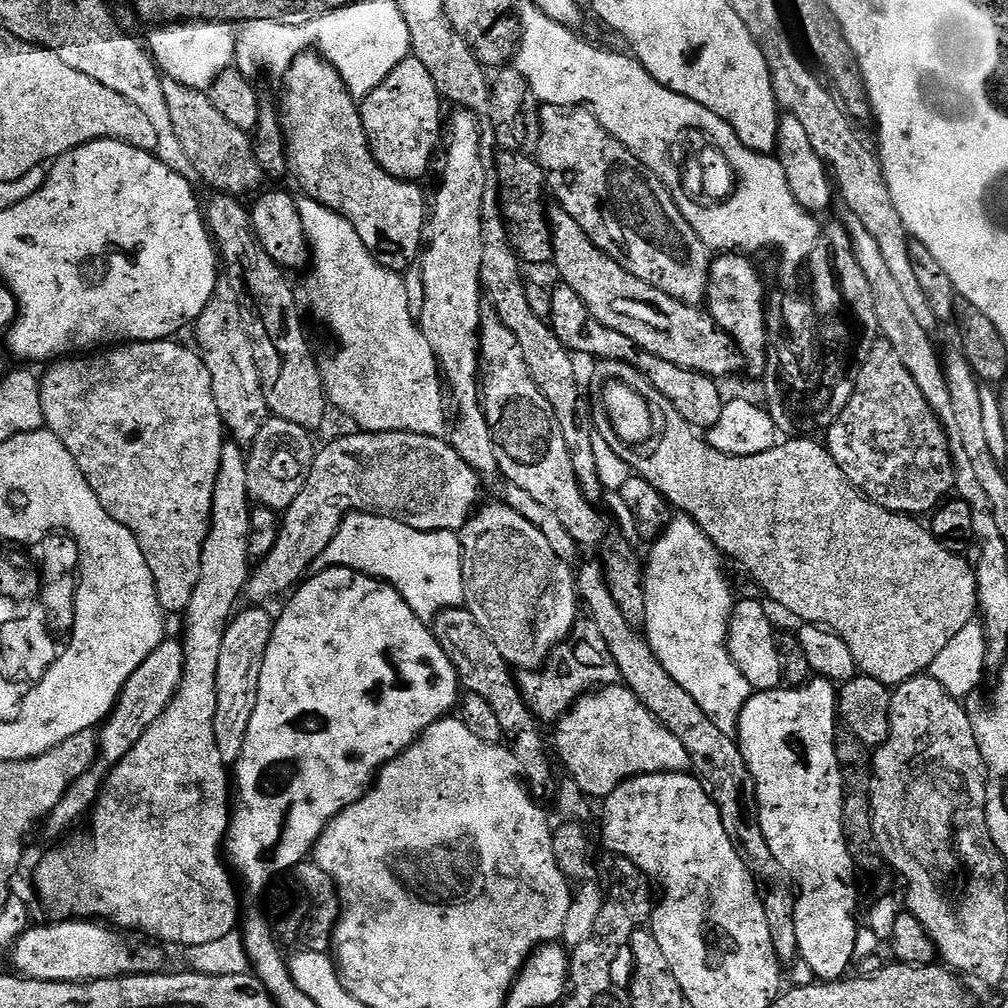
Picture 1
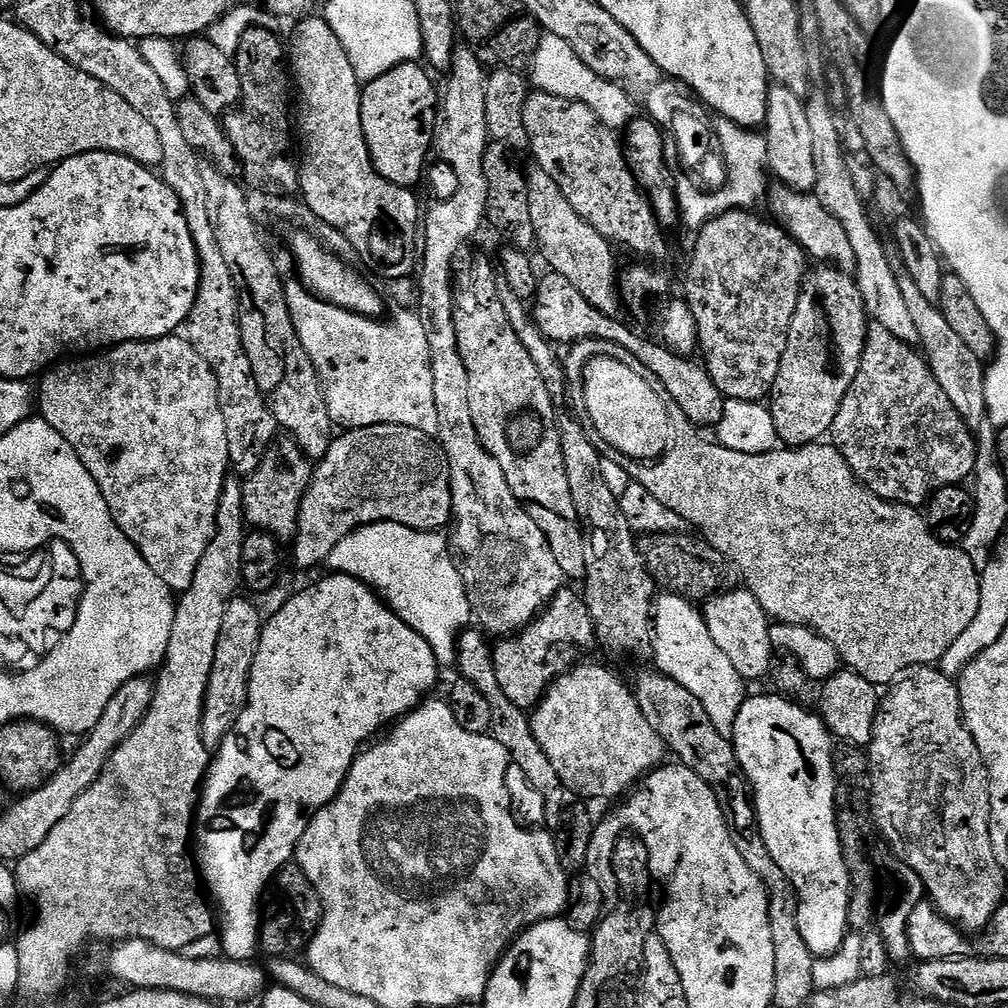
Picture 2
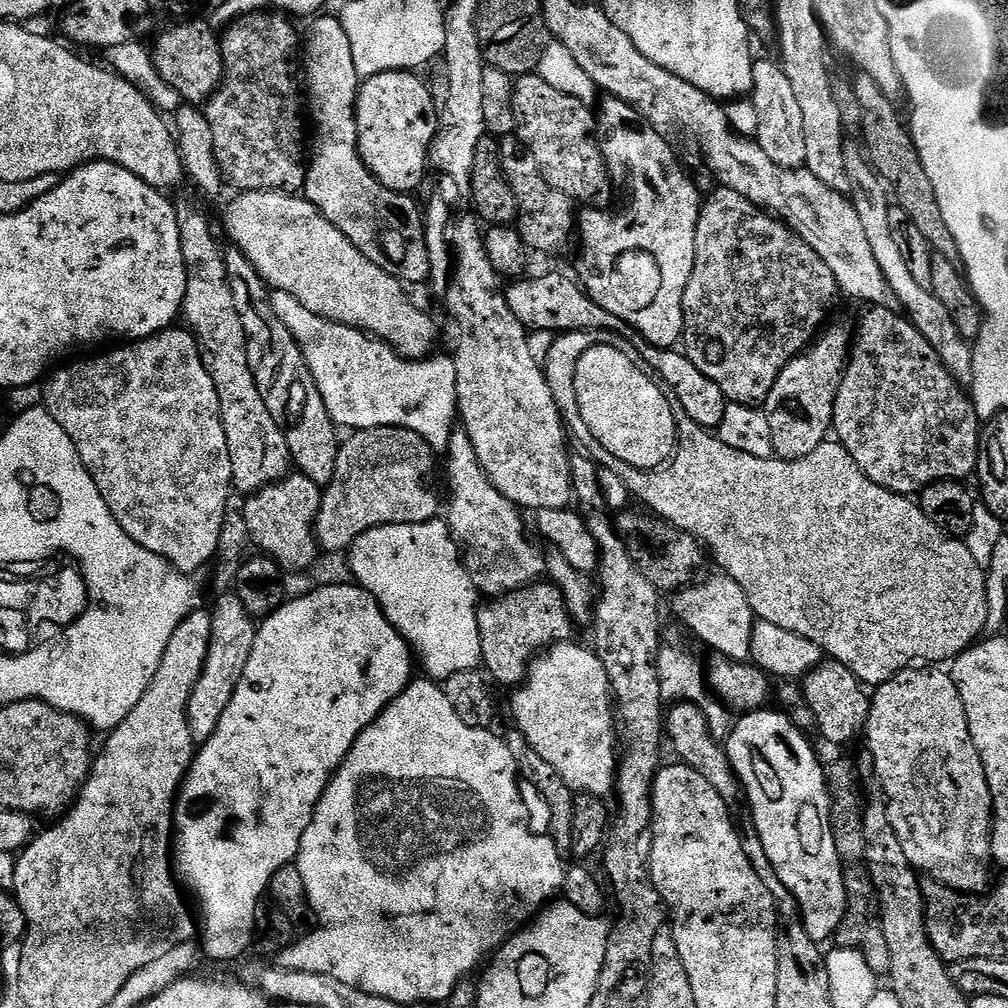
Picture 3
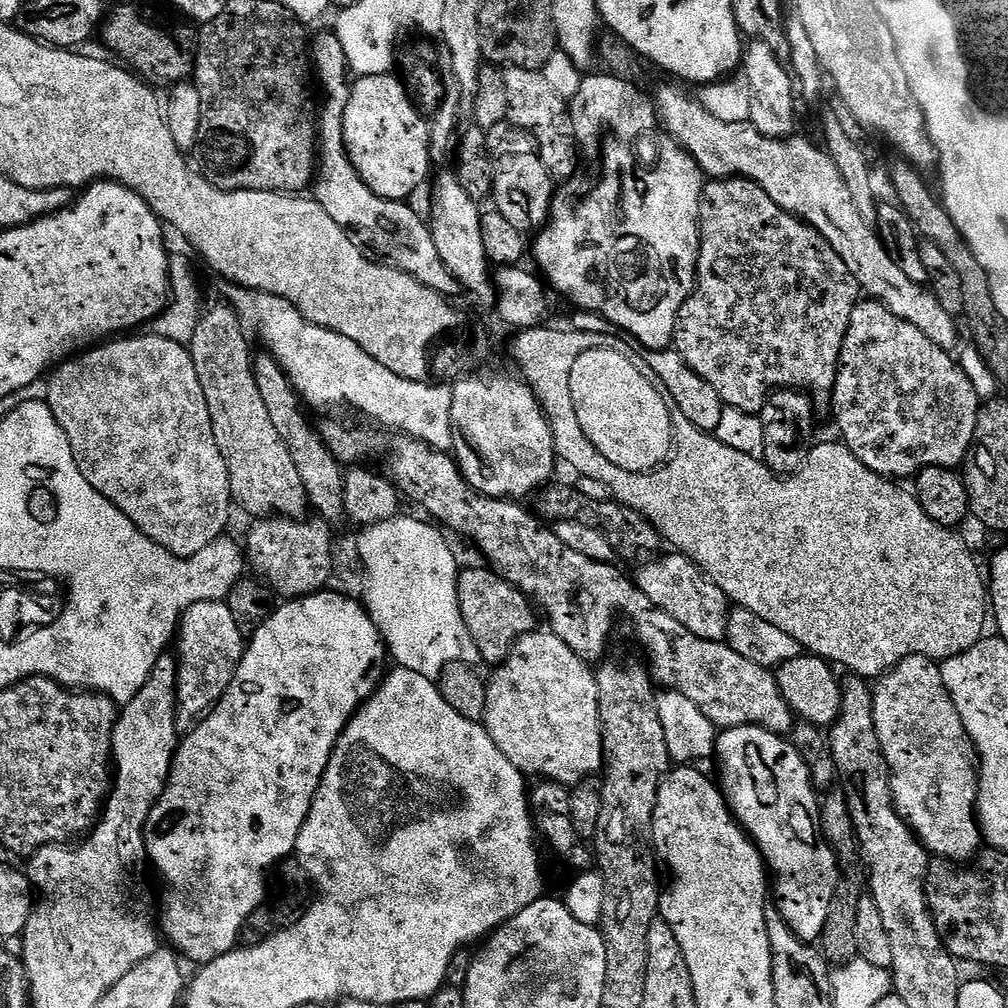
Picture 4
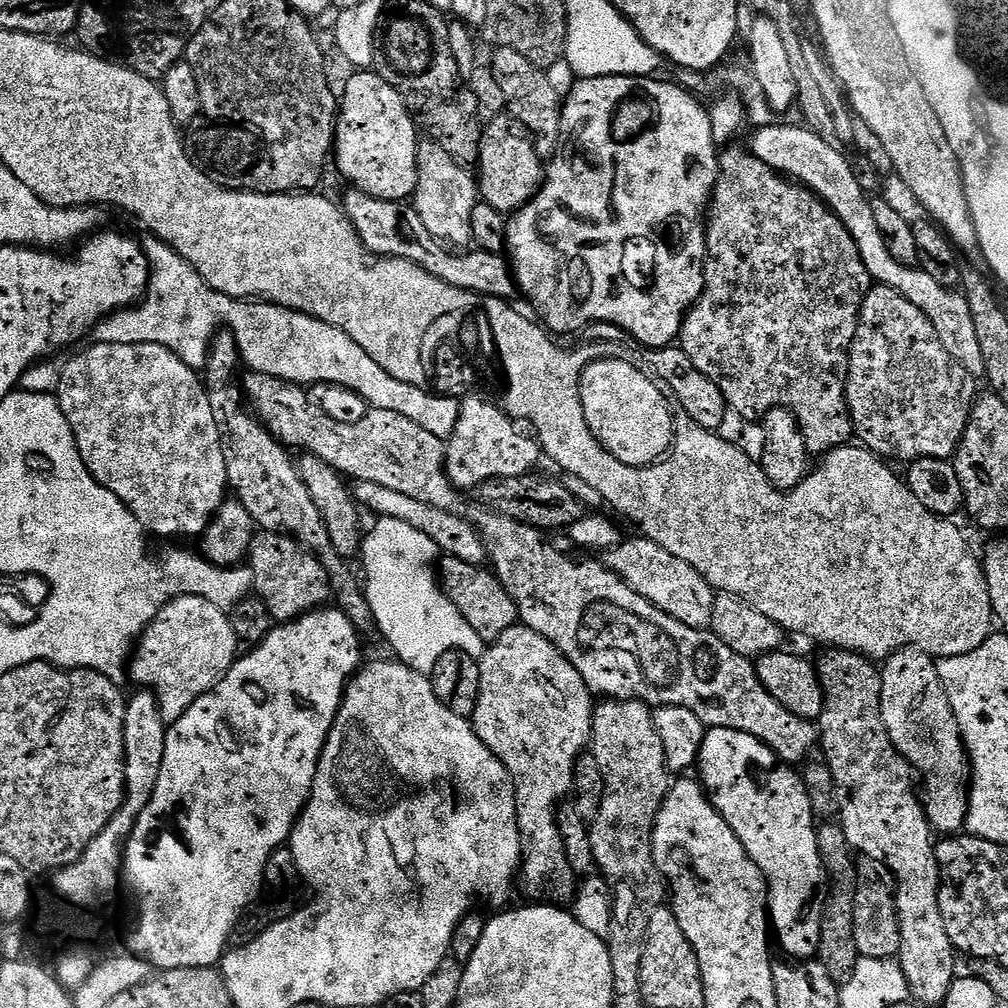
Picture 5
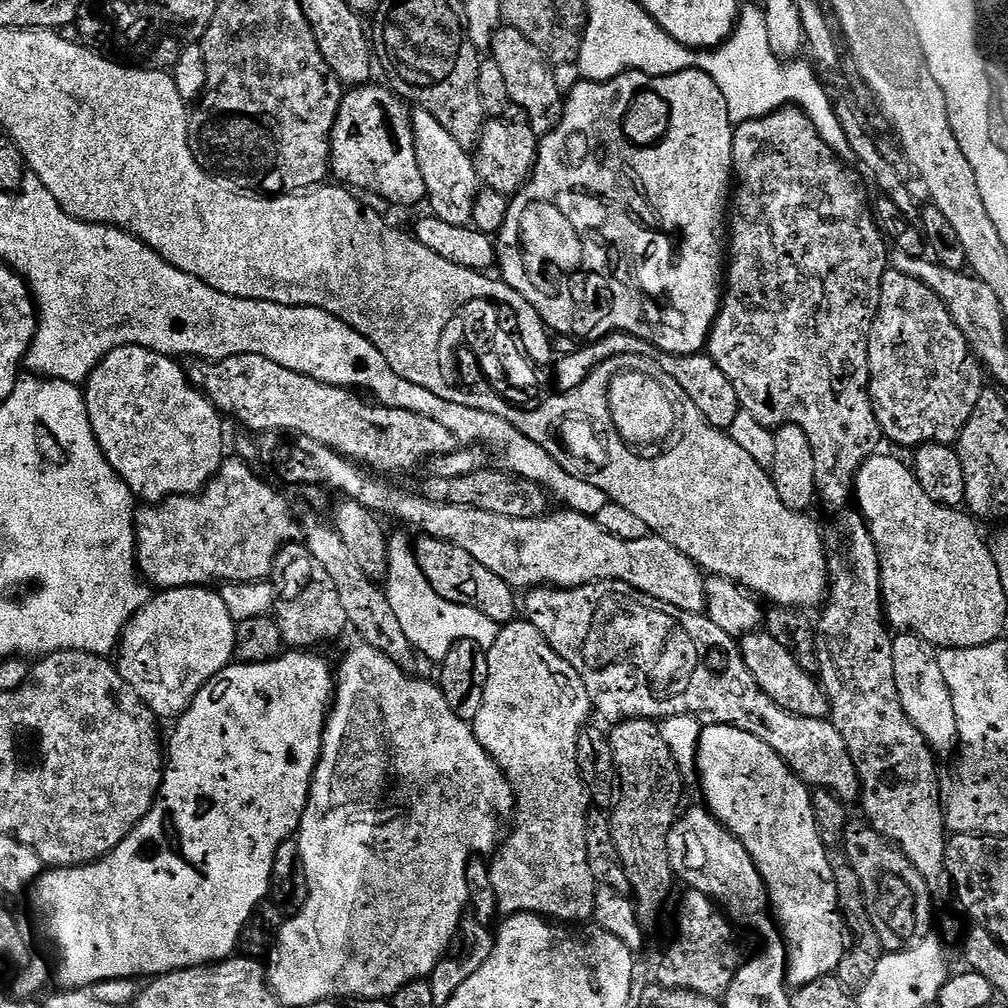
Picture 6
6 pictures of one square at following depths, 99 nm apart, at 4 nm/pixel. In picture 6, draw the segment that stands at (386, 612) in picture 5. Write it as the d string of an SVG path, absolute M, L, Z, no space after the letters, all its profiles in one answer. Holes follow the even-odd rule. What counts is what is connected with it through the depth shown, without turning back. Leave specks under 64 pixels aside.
M393 535L388 541L386 591L390 610L394 610L394 618L398 618L398 626L402 626L402 634L406 634L413 649L423 659L425 656L433 662L444 660L446 654L450 654L450 650L459 640L475 640L479 648L485 650L491 648L496 640L498 626L493 620L486 618L478 610L455 604L434 594L430 582L426 582L418 566L413 545L410 540L408 544L404 536Z

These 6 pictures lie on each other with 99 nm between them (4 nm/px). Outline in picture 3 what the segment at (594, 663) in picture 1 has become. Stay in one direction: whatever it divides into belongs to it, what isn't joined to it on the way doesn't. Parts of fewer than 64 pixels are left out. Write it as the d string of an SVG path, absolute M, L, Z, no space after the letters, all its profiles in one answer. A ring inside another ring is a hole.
M533 582L518 589L517 592L507 592L505 596L489 599L479 605L476 617L482 646L483 671L493 681L496 679L498 683L505 684L508 690L523 684L525 676L528 675L528 665L541 652L551 648L553 644L562 644L573 639L574 621L560 594L560 589L551 582Z

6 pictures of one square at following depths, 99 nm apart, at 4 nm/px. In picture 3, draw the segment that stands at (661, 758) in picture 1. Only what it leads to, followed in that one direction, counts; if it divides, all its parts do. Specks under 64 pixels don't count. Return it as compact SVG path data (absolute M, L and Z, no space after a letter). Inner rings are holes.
M576 643L553 644L528 665L523 684L511 693L512 720L516 723L513 725L515 731L524 735L534 754L542 754L542 758L562 774L562 782L573 786L597 784L600 788L611 789L618 767L618 724L614 719L612 688L595 651Z

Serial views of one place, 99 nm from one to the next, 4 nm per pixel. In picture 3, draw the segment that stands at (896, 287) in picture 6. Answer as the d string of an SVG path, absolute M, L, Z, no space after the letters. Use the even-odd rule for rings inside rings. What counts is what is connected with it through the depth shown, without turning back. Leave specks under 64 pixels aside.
M868 306L863 310L865 312L861 314L860 321L856 324L856 332L854 328L854 339L850 344L850 359L844 370L838 398L834 402L832 427L835 439L848 451L850 458L854 458L854 462L858 462L858 466L866 474L866 478L878 482L878 486L882 486L886 490L897 492L900 496L911 497L913 494L919 494L923 488L939 480L963 481L968 478L964 476L971 477L976 471L976 459L980 457L980 434L982 431L982 421L980 415L976 413L976 407L972 405L971 395L965 391L959 381L951 376L950 370L943 365L941 358L930 346L930 342L899 311L879 306Z

